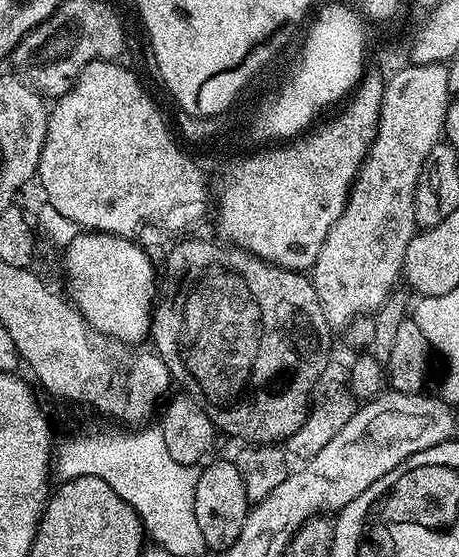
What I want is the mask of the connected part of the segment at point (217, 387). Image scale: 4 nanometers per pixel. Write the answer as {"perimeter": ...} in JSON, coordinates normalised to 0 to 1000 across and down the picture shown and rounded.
{"perimeter":[[[397,427],[366,445],[370,451],[359,465],[355,501],[357,506],[362,501],[368,508],[386,508],[386,522],[377,515],[364,517],[362,522],[357,517],[333,560],[329,594],[336,603],[342,600],[338,630],[366,652],[368,664],[379,675],[403,671],[405,684],[423,688],[438,700],[436,715],[442,718],[442,729],[455,740],[466,768],[475,776],[492,774],[495,779],[525,788],[516,792],[532,792],[542,799],[603,799],[630,790],[660,765],[673,745],[678,725],[686,716],[686,697],[699,680],[699,666],[712,646],[706,616],[712,582],[699,560],[699,542],[682,517],[680,499],[671,492],[630,487],[623,479],[603,479],[595,472],[584,472],[582,467],[566,465],[562,458],[547,456],[529,443],[492,440],[481,433],[462,436],[455,429],[412,427]]]}

